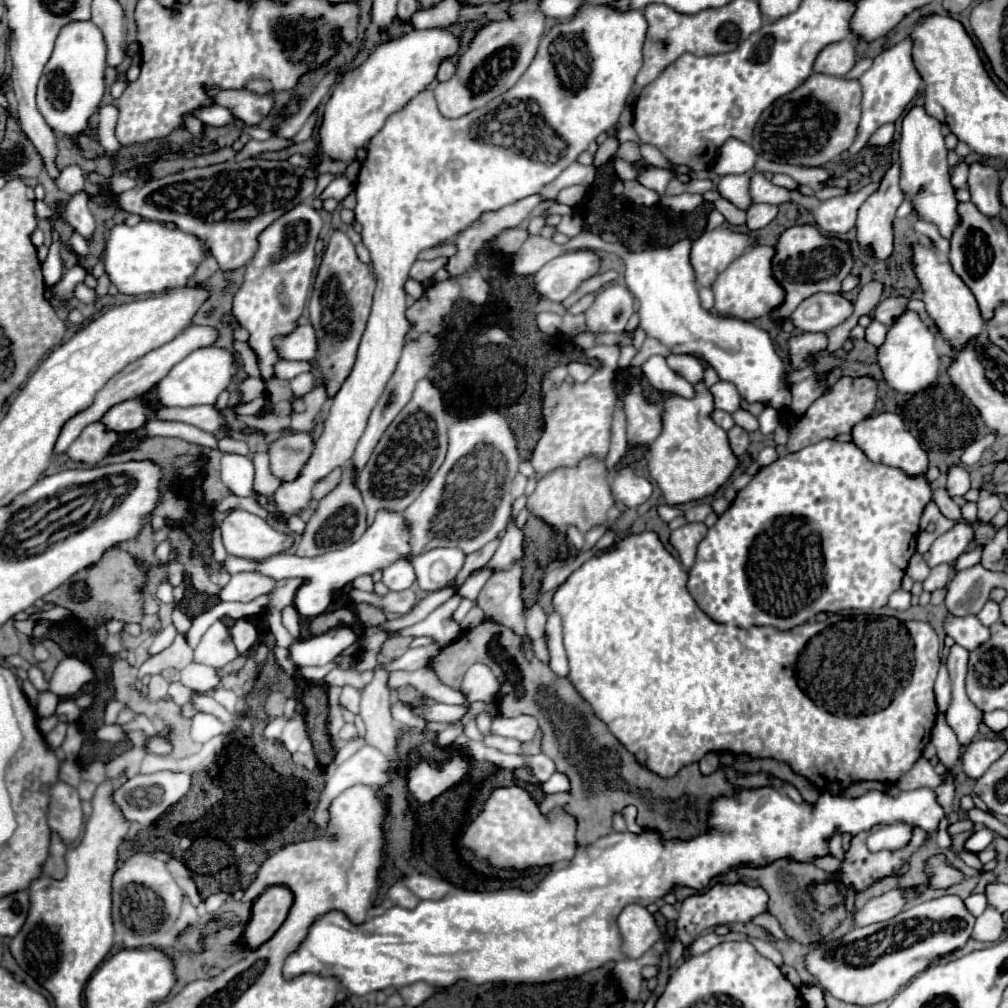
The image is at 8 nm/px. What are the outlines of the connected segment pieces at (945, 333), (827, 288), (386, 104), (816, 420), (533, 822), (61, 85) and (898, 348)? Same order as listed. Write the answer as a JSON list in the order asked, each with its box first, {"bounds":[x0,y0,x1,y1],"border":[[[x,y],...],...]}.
[{"bounds":[913,245,985,351],"border":[[[915,245],[913,247],[913,265],[915,265],[915,273],[917,279],[923,287],[923,303],[927,309],[927,315],[931,317],[931,321],[937,327],[937,335],[941,337],[941,341],[953,349],[953,351],[963,351],[967,347],[967,343],[975,337],[981,335],[985,319],[977,307],[977,301],[973,297],[973,293],[967,289],[967,285],[953,273],[949,263],[939,263],[935,253],[931,251],[929,245]]]},{"bounds":[771,225,855,317],"border":[[[793,225],[785,229],[775,245],[775,255],[771,261],[773,277],[785,289],[785,303],[777,309],[779,315],[787,317],[803,299],[811,297],[813,293],[839,293],[841,281],[851,273],[855,263],[851,245],[839,237],[823,235],[815,225]]]},{"bounds":[317,29,459,161],"border":[[[411,29],[399,39],[381,43],[365,63],[347,71],[335,85],[325,105],[323,123],[317,131],[319,151],[335,161],[353,161],[357,151],[385,125],[387,117],[397,113],[423,91],[437,75],[439,63],[457,53],[459,39],[447,29]]]},{"bounds":[789,377,877,451],"border":[[[843,377],[841,381],[837,381],[833,385],[833,389],[823,395],[821,399],[817,399],[805,413],[805,417],[801,417],[799,421],[795,421],[791,425],[791,437],[789,437],[789,451],[799,451],[807,445],[819,443],[821,439],[833,439],[839,433],[851,433],[851,427],[863,419],[867,419],[871,415],[871,411],[875,409],[877,403],[877,383],[869,377],[859,377],[859,379],[851,379],[851,377]]]},{"bounds":[461,787,575,869],"border":[[[501,787],[485,801],[481,815],[467,827],[461,843],[499,869],[545,867],[575,855],[575,819],[555,809],[551,817],[539,813],[537,803],[521,787]]]},{"bounds":[37,21,105,137],"border":[[[71,21],[61,29],[37,87],[37,107],[55,133],[71,137],[89,127],[89,119],[99,111],[105,93],[105,53],[103,33],[93,21]]]},{"bounds":[877,309,939,393],"border":[[[905,309],[893,323],[887,327],[887,337],[883,345],[877,349],[877,363],[883,371],[887,385],[899,393],[917,393],[919,389],[927,389],[939,373],[939,355],[935,343],[933,329],[921,319],[917,311]]]}]

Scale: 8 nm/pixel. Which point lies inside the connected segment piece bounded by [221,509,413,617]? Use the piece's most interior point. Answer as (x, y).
(387, 540)

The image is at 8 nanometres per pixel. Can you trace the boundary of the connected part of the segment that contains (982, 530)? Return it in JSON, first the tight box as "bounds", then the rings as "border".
{"bounds":[969,519,997,547],"border":[[[969,519],[969,521],[971,521],[973,531],[975,531],[975,541],[977,541],[981,547],[985,547],[987,543],[993,541],[997,529],[995,529],[991,523],[981,523],[981,521],[977,521],[977,519],[975,519],[975,521]]]}

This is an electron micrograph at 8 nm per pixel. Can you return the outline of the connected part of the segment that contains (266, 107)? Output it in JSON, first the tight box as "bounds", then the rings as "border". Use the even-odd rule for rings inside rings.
{"bounds":[211,89,275,125],"border":[[[211,89],[211,97],[217,101],[217,105],[231,109],[241,121],[253,125],[267,119],[275,109],[275,101],[271,95],[255,95],[251,91]]]}

